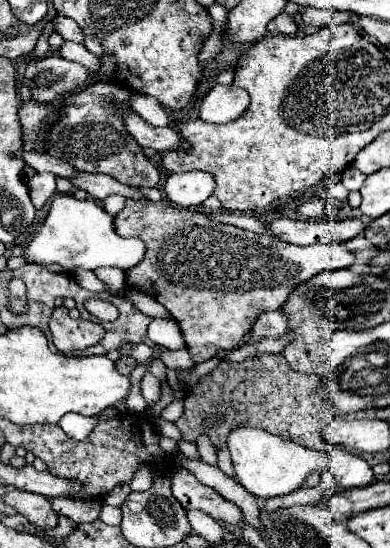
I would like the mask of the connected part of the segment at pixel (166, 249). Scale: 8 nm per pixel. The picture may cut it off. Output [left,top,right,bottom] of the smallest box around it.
[114,200,354,364]

